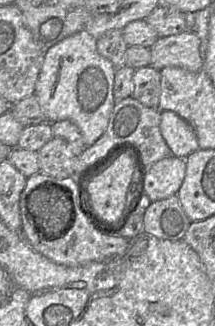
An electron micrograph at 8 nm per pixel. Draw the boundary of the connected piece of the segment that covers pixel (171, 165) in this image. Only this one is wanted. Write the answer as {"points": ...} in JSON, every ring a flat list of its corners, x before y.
{"points":[[165,157,147,167,145,192,154,202,177,195,186,172,185,158]]}

